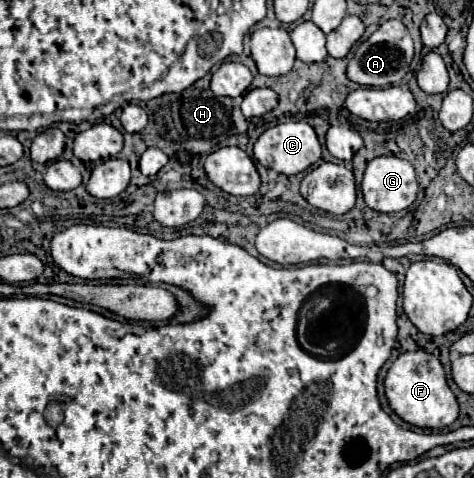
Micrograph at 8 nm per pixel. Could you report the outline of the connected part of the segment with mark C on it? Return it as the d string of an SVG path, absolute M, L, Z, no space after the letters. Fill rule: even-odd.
M287 121L283 125L275 125L261 133L261 137L255 143L255 159L267 167L275 169L283 175L297 175L307 171L311 165L315 165L321 159L321 145L317 139L315 129L305 121Z

